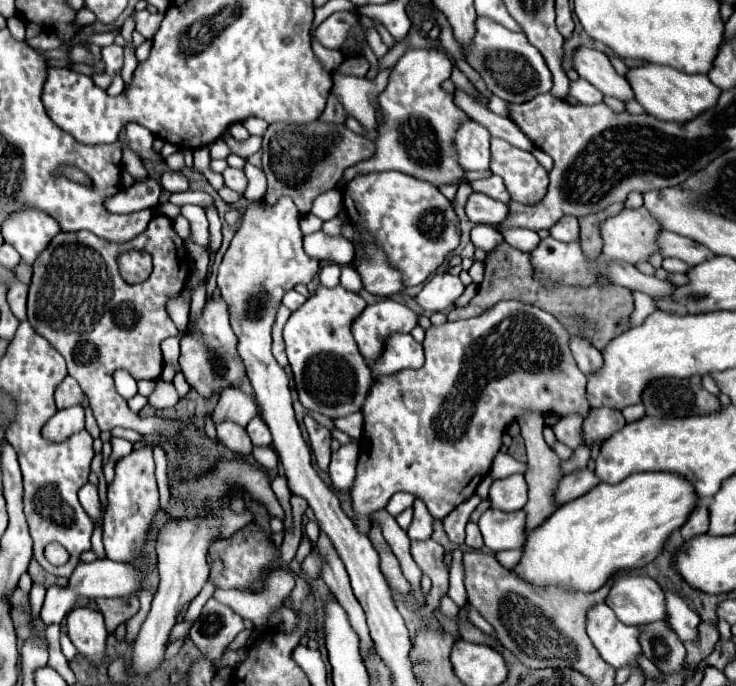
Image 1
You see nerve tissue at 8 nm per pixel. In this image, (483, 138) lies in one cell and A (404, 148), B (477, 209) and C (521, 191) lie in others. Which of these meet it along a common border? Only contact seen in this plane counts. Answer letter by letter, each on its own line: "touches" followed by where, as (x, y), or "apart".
A: touches (454, 148)
B: apart
C: touches (490, 153)

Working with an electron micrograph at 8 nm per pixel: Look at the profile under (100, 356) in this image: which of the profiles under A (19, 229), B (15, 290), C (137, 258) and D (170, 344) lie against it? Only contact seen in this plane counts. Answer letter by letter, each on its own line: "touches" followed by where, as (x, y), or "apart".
A: touches (45, 247)
B: touches (26, 303)
C: touches (119, 269)
D: touches (161, 349)

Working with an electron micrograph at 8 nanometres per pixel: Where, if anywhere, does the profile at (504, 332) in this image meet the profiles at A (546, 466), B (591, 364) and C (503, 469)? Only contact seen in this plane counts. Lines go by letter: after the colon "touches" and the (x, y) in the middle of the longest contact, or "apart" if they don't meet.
A: touches (530, 412)
B: touches (574, 358)
C: touches (492, 462)

